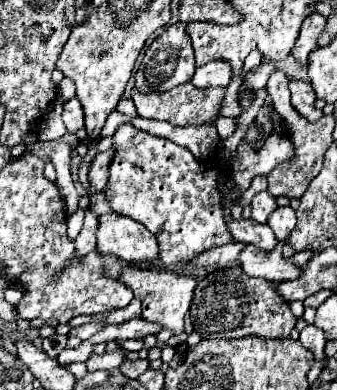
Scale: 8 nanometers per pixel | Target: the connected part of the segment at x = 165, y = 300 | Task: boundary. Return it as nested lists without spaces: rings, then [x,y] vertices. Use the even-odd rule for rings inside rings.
[[[125,266],[121,270],[119,280],[133,290],[135,298],[141,300],[143,318],[147,322],[155,322],[161,328],[173,330],[173,336],[183,334],[183,318],[185,318],[185,314],[189,310],[189,304],[191,304],[191,298],[193,298],[193,290],[197,286],[195,276],[191,276],[191,274],[177,276],[177,274],[159,272],[159,270],[141,270],[141,268],[135,268],[135,266]]]

